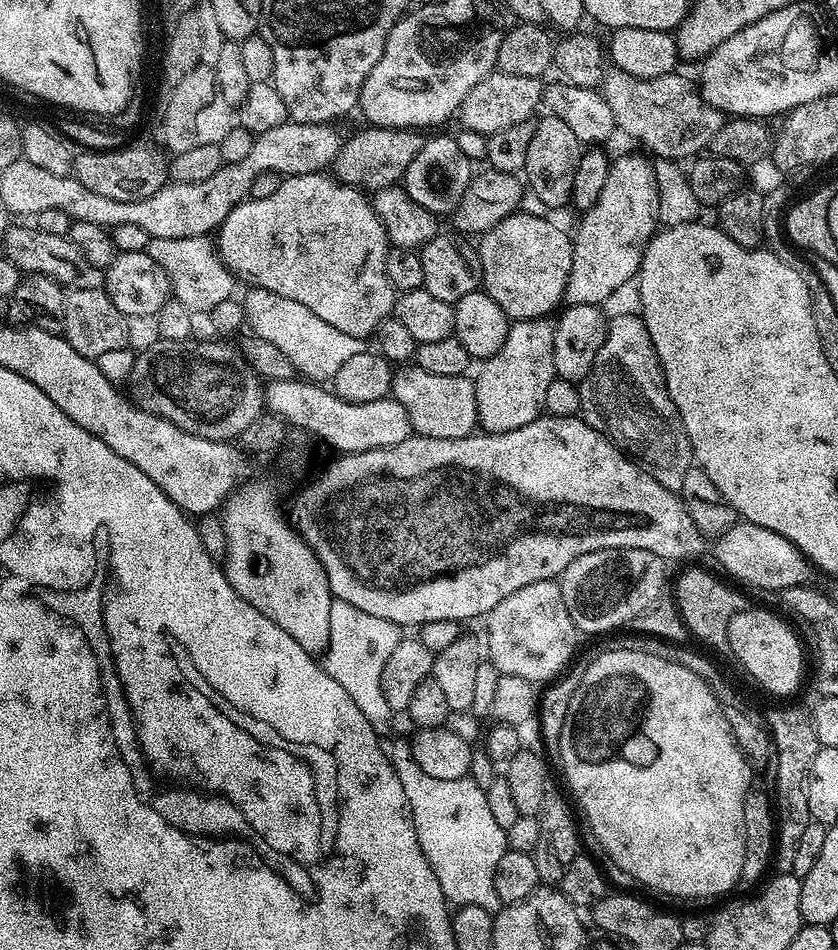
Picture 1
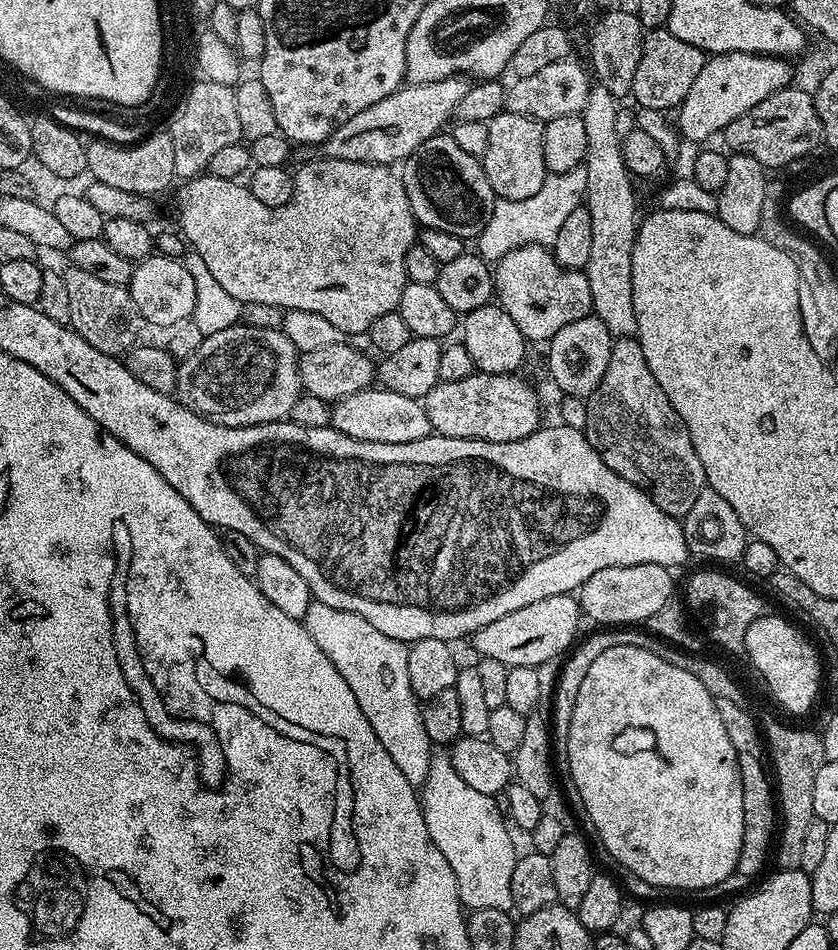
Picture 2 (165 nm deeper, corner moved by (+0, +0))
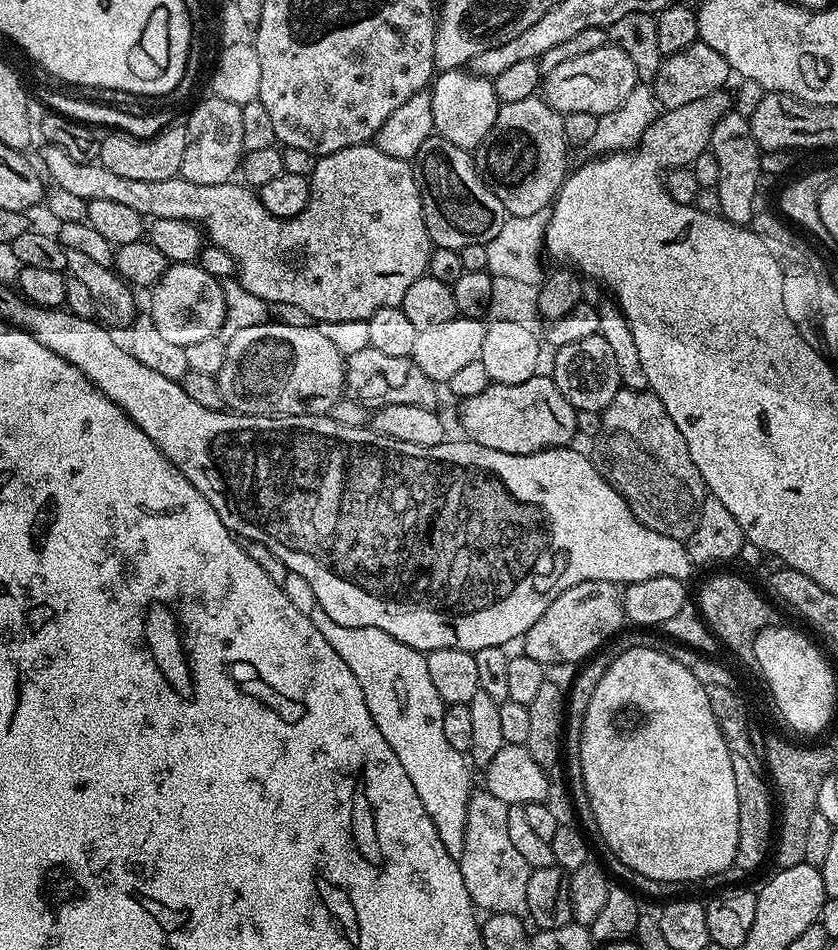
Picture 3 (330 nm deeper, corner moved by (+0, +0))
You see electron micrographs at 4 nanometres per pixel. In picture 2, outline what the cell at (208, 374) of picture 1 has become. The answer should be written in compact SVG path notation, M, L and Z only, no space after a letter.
M243 322L204 337L202 346L198 346L190 358L179 361L174 393L175 399L190 411L207 416L210 422L231 428L272 424L276 420L291 417L292 408L301 395L300 356L294 342L290 342L281 329L255 328Z

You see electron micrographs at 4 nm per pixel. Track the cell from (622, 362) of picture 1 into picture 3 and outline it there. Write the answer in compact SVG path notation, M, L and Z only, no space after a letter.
M621 387L620 392L614 394L614 402L604 408L600 417L602 430L594 440L596 469L606 478L606 482L610 482L610 486L614 486L614 490L620 493L620 497L628 503L634 518L638 518L642 526L658 530L658 534L666 534L666 538L687 542L698 526L706 489L698 466L694 466L690 458L690 450L684 437L685 429L674 426L674 418L666 414L666 406L662 406L662 402L651 390L639 392Z

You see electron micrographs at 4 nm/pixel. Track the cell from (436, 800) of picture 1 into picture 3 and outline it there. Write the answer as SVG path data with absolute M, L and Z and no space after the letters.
M487 790L473 791L466 814L466 842L458 859L462 870L462 882L466 882L466 890L477 909L488 914L501 912L524 918L528 915L526 882L530 869L527 862L522 859L522 854L518 854L514 841L510 838L510 829L506 827L508 810L509 805L504 804L502 798L494 798L494 794L490 794Z

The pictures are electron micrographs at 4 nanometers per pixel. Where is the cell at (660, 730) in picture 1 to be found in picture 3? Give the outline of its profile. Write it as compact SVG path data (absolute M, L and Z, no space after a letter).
M642 648L626 650L612 659L598 686L594 686L594 694L586 710L580 735L580 773L590 810L594 814L595 831L600 831L605 846L642 879L657 880L660 884L688 884L691 880L708 882L712 875L735 865L738 850L738 789L734 787L731 752L722 738L722 730L718 730L718 722L714 718L714 710L710 710L710 698L706 698L702 682L694 678L681 662L664 652Z

